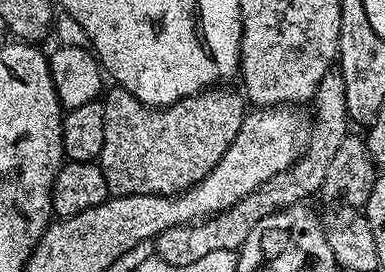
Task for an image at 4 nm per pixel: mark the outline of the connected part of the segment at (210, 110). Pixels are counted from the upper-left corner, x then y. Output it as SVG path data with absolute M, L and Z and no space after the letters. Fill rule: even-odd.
M122 88L108 89L105 97L102 99L105 108L105 144L101 144L101 152L97 159L103 175L107 181L108 191L112 195L121 194L180 194L182 190L188 190L189 187L197 185L201 180L205 180L205 176L209 176L209 172L213 172L213 168L217 164L217 160L221 160L221 156L225 156L225 152L229 148L229 144L233 144L233 140L237 136L237 132L241 132L241 124L245 113L245 98L238 89L235 90L219 90L223 88L212 88L202 90L200 94L194 98L183 98L180 102L175 102L172 106L146 106L141 100L137 100L134 95Z

